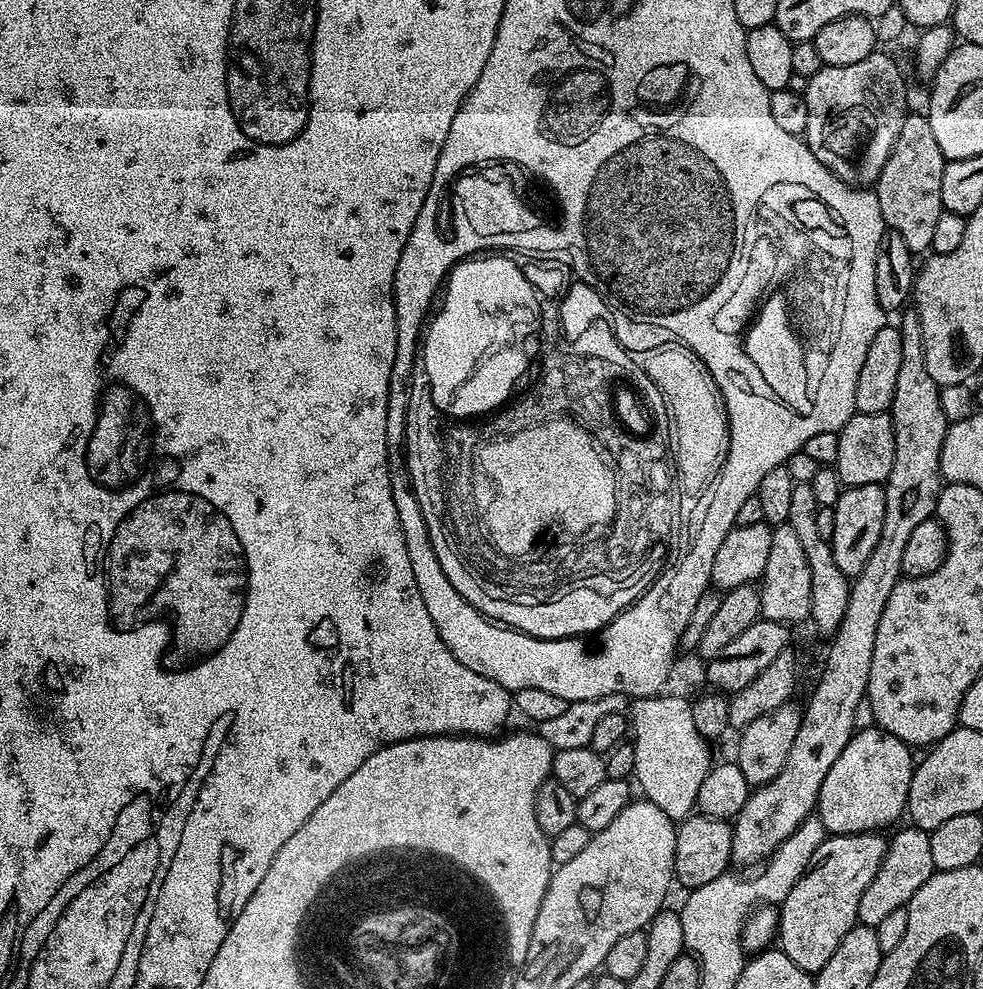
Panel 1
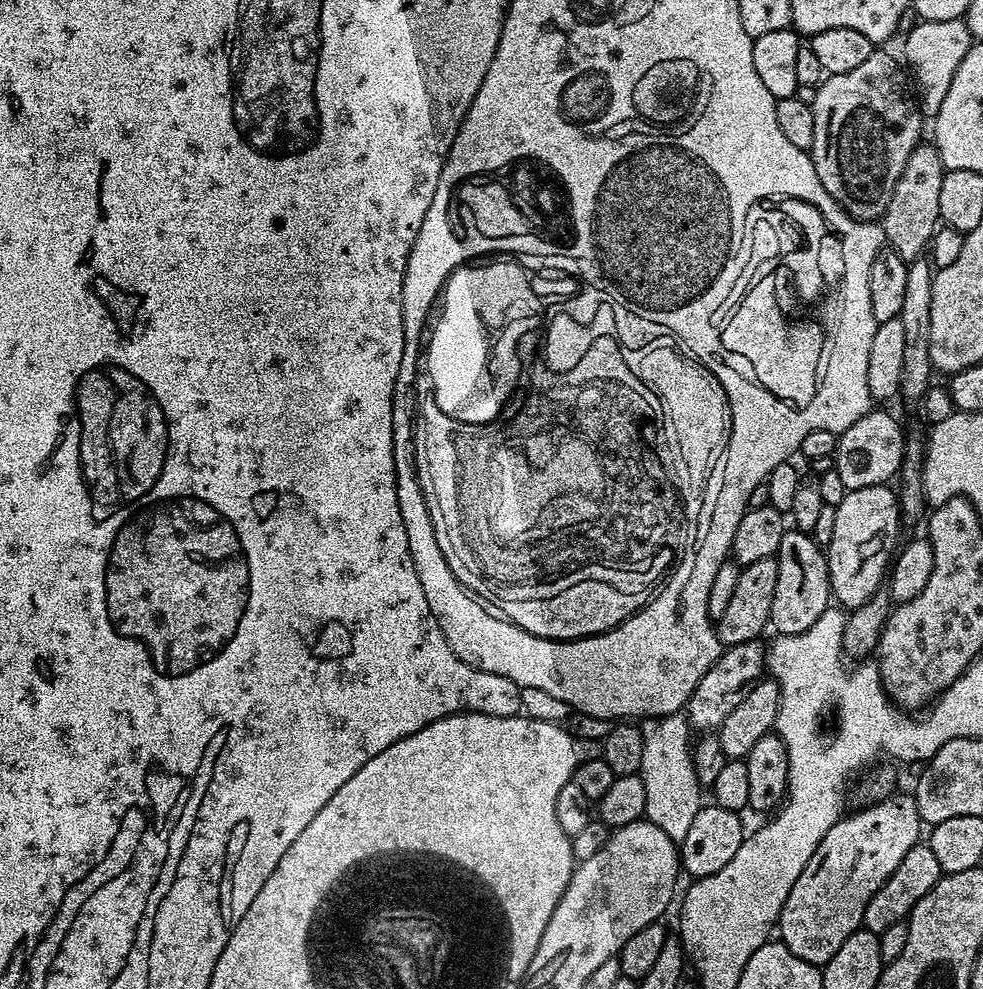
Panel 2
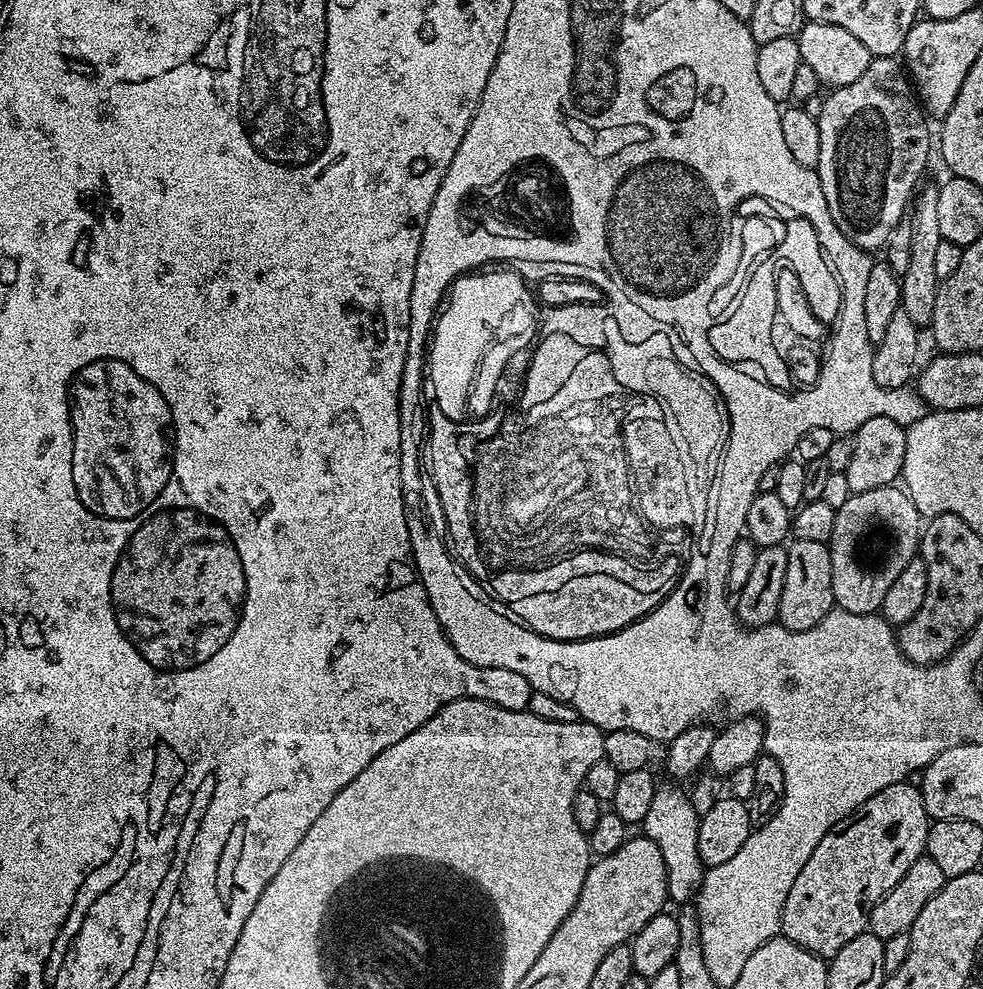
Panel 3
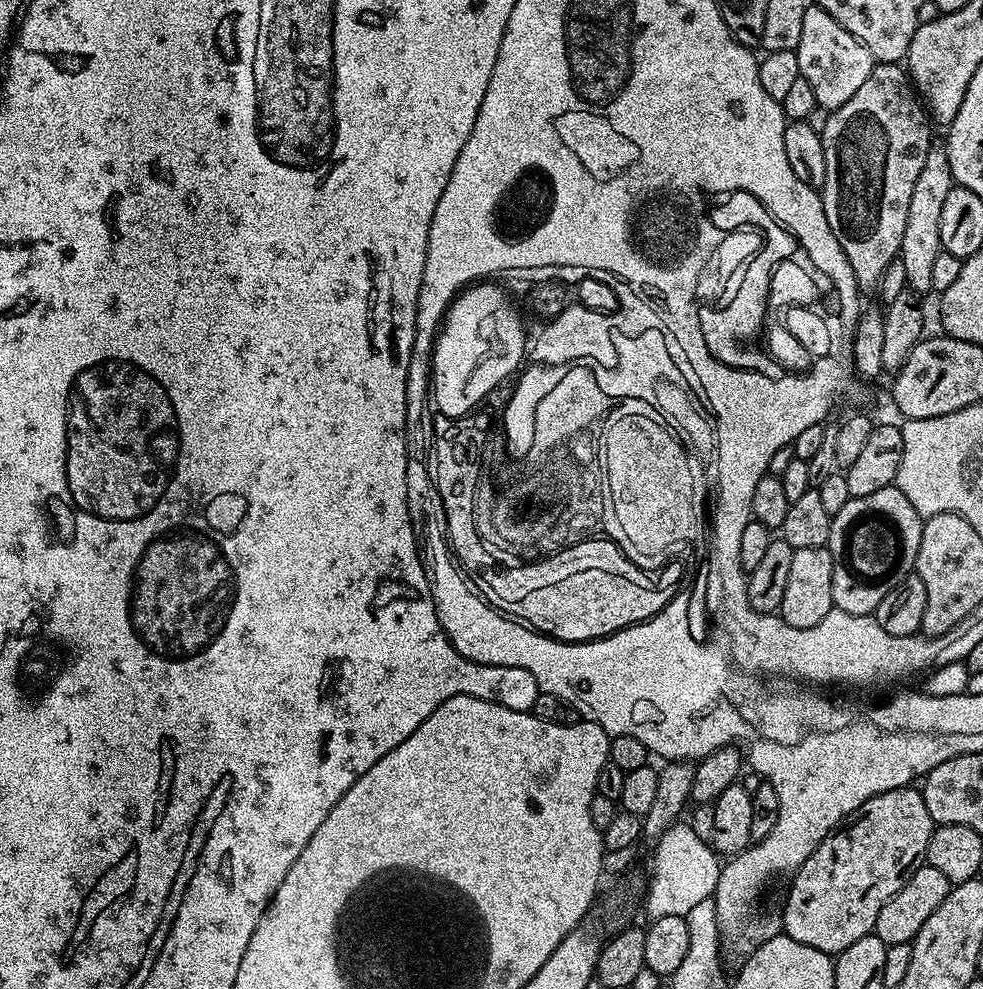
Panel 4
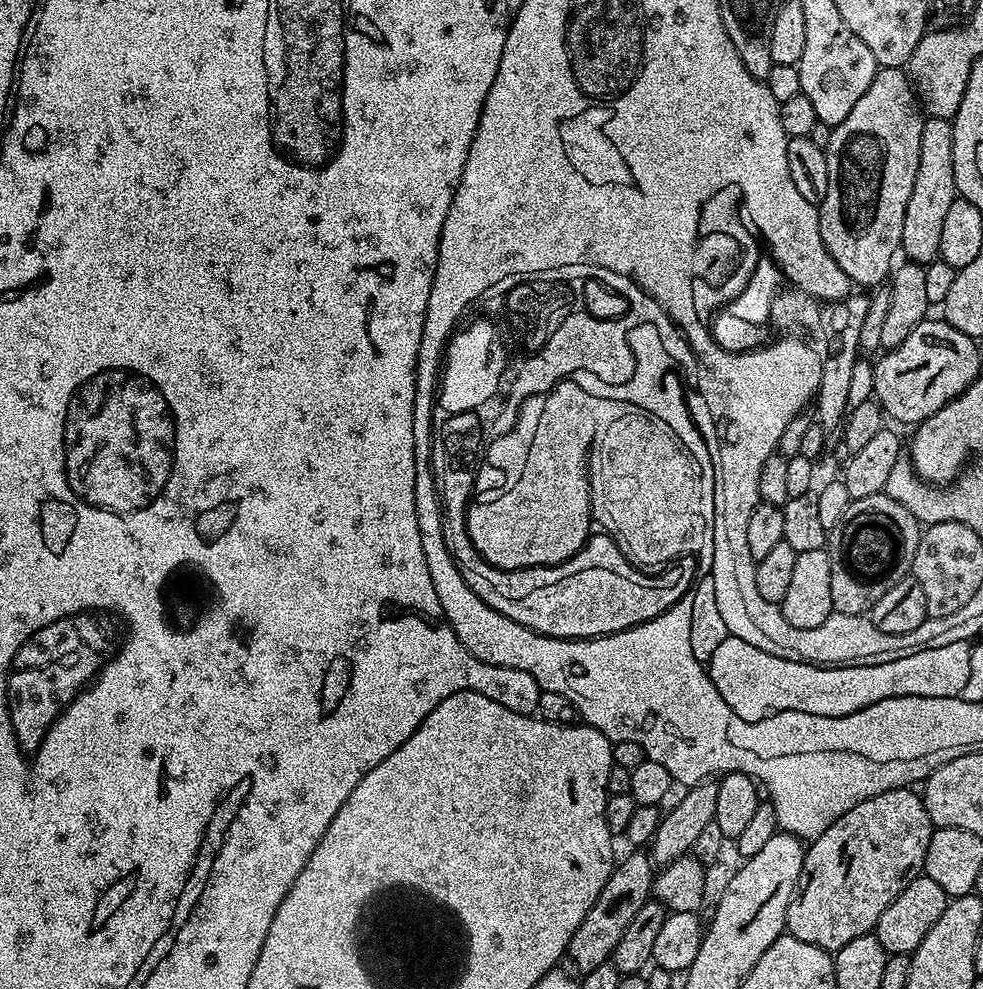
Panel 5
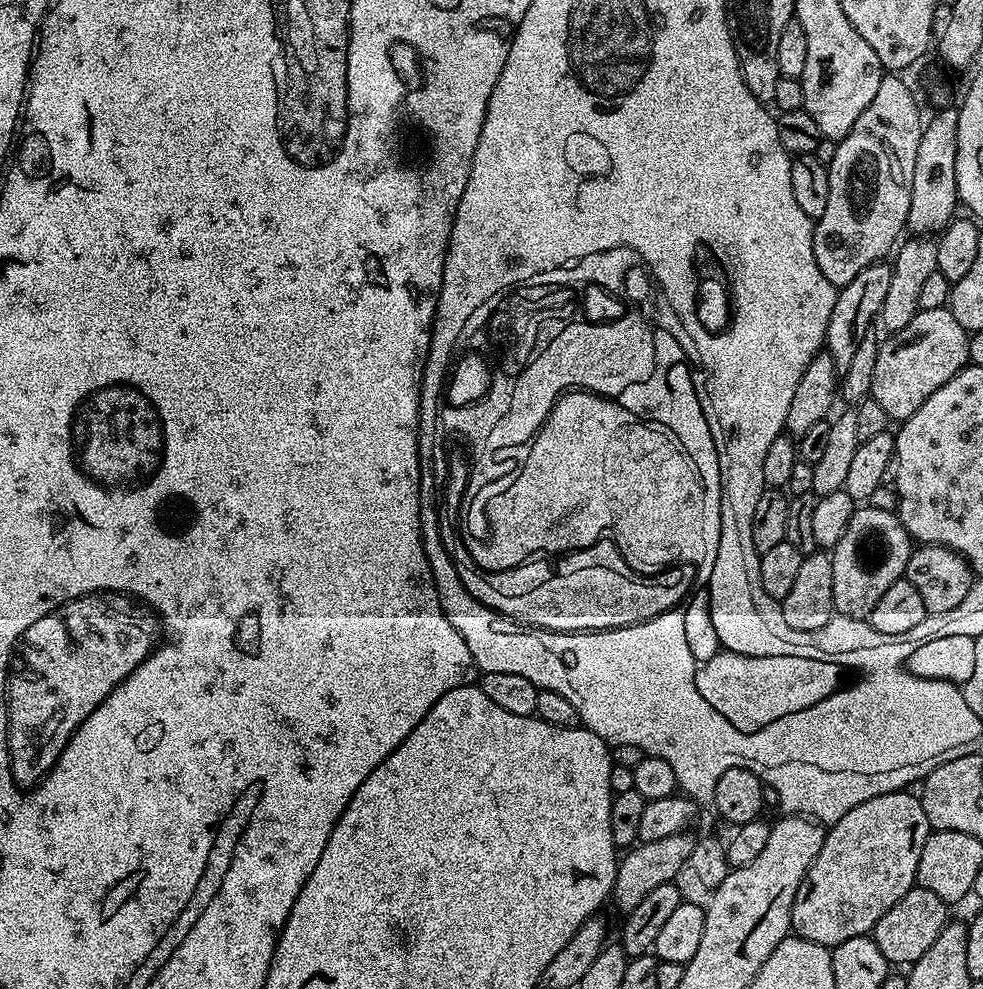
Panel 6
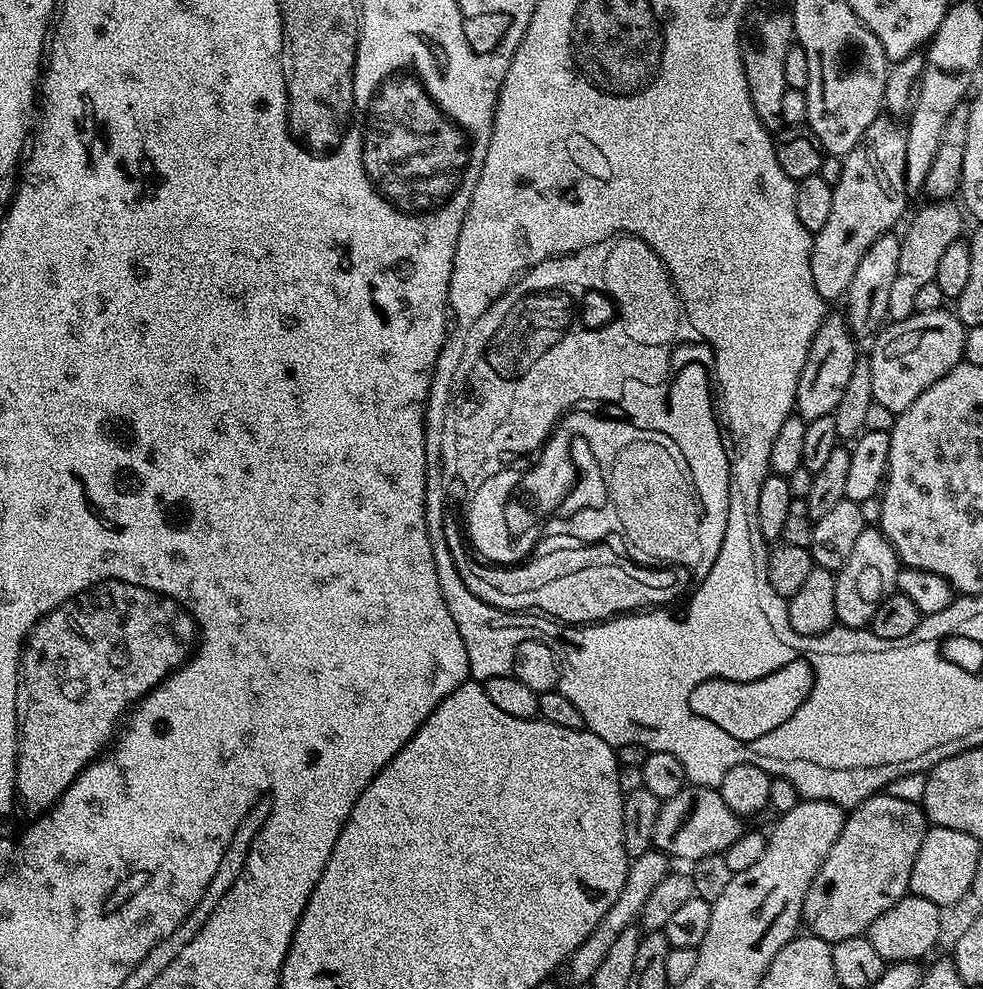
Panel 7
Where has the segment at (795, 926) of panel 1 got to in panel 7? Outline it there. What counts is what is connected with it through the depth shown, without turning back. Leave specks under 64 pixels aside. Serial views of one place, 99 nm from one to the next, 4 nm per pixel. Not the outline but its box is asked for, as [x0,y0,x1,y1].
[802,794,929,945]

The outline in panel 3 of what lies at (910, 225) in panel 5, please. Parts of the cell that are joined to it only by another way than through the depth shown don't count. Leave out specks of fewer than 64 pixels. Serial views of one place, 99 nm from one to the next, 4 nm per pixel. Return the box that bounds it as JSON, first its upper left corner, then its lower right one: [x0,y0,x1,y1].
[900,183,941,330]

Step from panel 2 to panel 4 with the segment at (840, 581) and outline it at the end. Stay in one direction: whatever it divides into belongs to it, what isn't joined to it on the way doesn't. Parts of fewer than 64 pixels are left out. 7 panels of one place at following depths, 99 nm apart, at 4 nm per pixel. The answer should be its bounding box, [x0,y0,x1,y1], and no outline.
[826,486,924,616]

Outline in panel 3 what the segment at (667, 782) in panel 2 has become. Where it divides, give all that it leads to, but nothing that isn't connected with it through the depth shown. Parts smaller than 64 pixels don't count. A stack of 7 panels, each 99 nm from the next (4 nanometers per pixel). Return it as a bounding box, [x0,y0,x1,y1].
[642,787,705,902]

